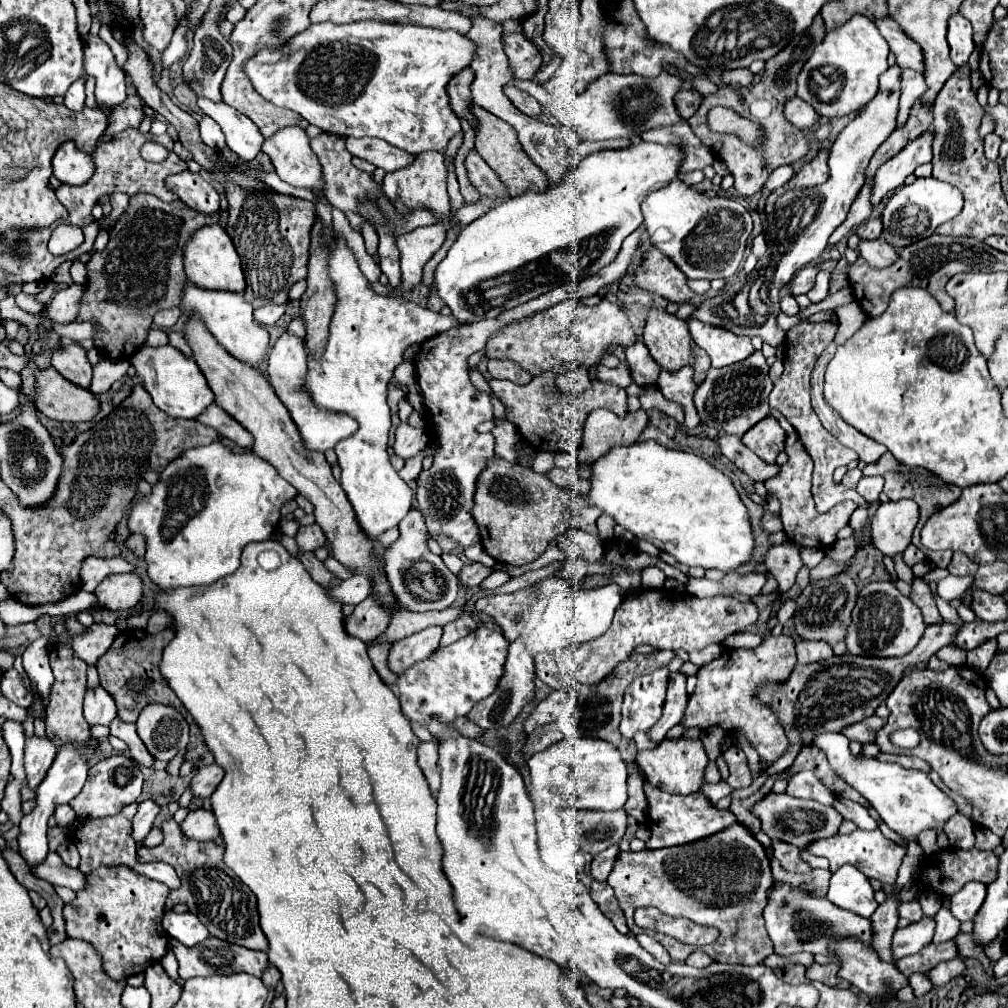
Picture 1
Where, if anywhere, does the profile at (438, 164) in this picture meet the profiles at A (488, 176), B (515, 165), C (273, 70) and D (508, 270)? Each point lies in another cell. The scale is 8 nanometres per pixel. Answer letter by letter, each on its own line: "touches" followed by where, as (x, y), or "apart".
A: apart
B: apart
C: touches (429, 150)
D: apart

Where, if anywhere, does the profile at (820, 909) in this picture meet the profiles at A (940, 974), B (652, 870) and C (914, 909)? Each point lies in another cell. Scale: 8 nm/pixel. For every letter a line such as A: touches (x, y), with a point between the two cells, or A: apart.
A: apart
B: touches (764, 919)
C: apart

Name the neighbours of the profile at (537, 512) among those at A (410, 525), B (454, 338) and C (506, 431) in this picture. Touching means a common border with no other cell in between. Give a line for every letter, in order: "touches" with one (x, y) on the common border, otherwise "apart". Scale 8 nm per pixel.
A: apart
B: touches (473, 500)
C: touches (505, 459)

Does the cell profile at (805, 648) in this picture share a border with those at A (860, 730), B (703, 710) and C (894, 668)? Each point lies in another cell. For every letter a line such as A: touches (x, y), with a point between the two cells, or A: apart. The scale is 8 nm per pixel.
A: apart
B: touches (795, 651)
C: touches (815, 661)

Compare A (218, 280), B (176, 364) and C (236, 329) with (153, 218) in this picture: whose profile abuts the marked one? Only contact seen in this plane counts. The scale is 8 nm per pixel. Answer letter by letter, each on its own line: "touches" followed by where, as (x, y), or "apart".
A: touches (185, 247)
B: touches (135, 352)
C: touches (181, 293)

